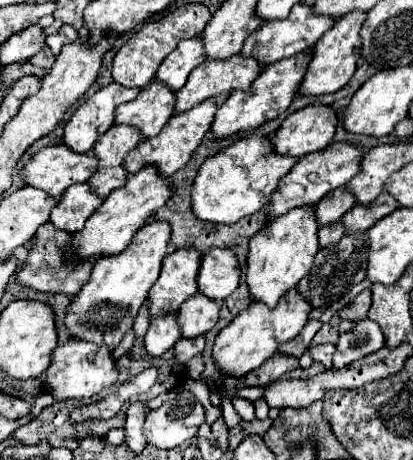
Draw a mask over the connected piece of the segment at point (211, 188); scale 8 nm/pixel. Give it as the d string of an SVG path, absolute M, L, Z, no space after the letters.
M242 136L234 140L228 148L222 148L210 156L198 170L192 186L192 208L200 220L216 224L234 224L244 216L252 216L262 210L278 182L292 170L298 162L294 156L282 156L274 150L268 136Z

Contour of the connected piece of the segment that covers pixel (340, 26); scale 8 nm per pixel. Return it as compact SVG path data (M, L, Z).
M348 12L348 16L342 16L340 20L336 20L332 30L328 30L320 38L320 42L314 46L316 52L314 52L314 58L308 66L304 82L300 84L300 94L310 94L310 96L330 94L330 92L336 92L336 90L340 90L342 86L348 84L348 80L356 72L358 60L362 58L360 56L362 44L360 44L360 34L358 32L360 32L364 20L366 20L364 12Z

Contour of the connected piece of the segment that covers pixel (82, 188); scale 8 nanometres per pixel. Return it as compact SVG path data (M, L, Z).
M74 184L62 194L58 206L50 214L50 222L66 232L80 232L84 222L98 206L102 206L102 202L104 200L90 190L90 184Z

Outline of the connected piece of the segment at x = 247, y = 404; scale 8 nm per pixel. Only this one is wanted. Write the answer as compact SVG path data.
M234 397L232 399L232 404L236 412L243 420L251 421L255 418L255 408L253 402L244 398Z

